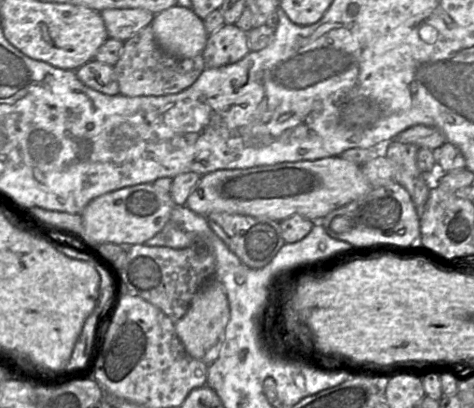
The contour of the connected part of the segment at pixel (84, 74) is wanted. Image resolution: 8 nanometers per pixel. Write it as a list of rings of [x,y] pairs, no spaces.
[[[92,59],[75,73],[83,84],[98,92],[112,96],[120,93],[113,66]]]

